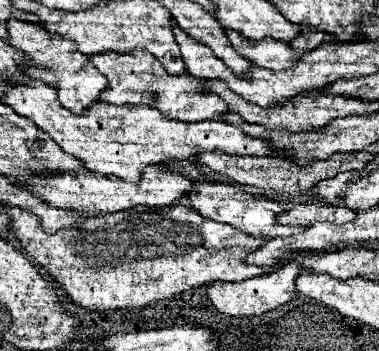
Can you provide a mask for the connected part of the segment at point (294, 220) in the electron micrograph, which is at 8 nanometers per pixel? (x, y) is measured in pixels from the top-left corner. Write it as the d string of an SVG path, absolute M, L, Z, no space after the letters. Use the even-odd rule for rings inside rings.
M297 204L293 210L283 212L277 216L277 222L282 225L309 226L313 222L331 222L331 224L345 224L351 222L355 212L325 204Z

